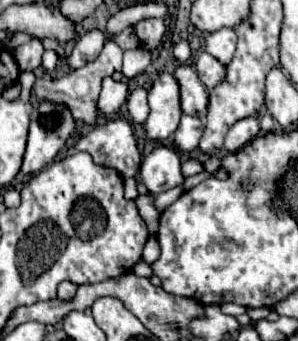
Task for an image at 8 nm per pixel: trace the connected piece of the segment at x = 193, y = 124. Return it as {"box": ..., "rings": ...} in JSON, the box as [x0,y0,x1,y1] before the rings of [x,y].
{"box":[174,115,204,151],"rings":[[[182,115],[180,125],[174,133],[174,141],[178,145],[180,151],[192,151],[198,147],[198,141],[202,137],[204,125],[200,121],[200,117],[190,117],[190,115]]]}

